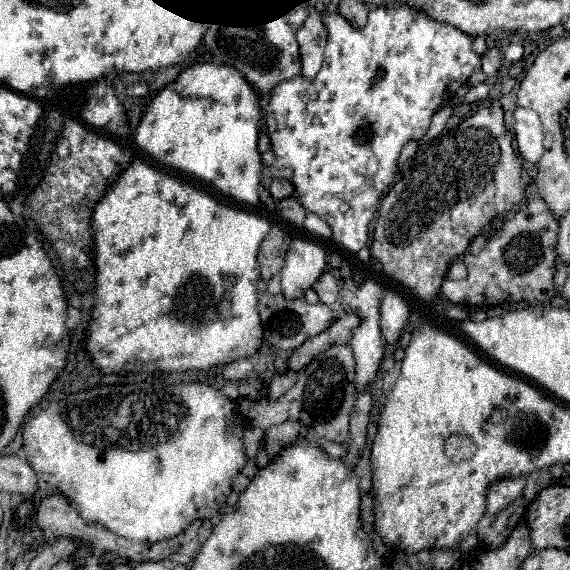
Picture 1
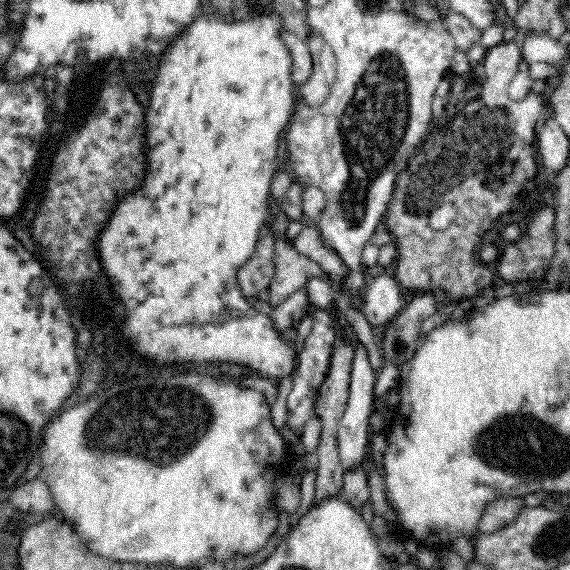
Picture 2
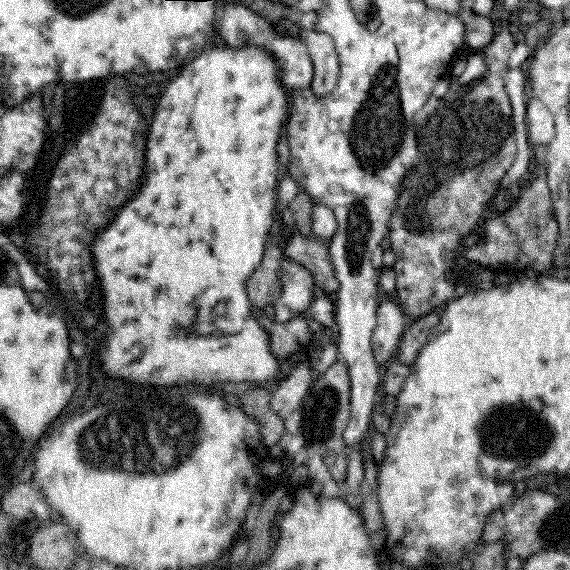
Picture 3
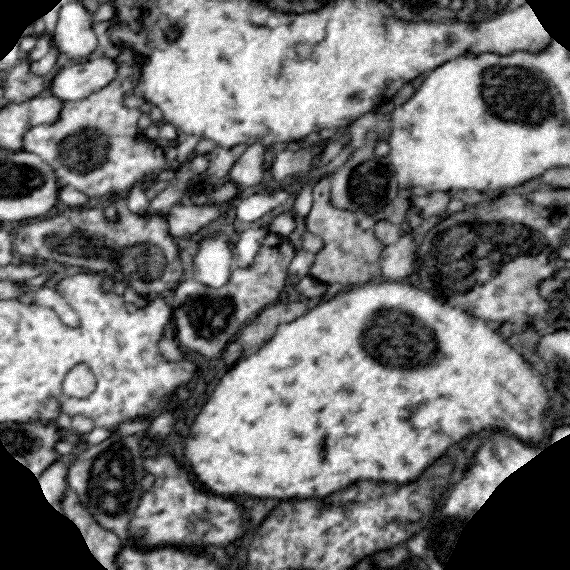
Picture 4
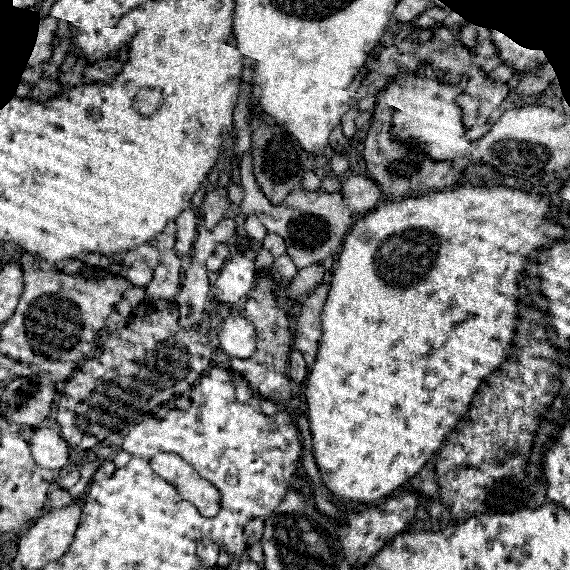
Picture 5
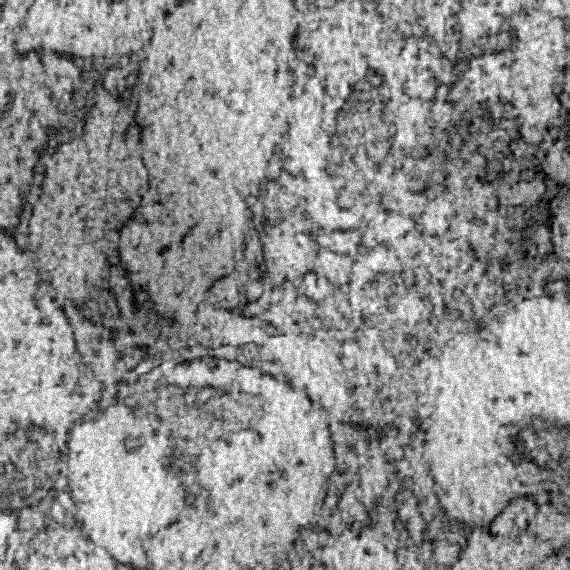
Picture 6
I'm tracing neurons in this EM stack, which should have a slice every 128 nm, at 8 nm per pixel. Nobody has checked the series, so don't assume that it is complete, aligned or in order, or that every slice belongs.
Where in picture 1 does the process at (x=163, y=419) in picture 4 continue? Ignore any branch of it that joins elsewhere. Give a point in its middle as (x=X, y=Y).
(x=259, y=41)

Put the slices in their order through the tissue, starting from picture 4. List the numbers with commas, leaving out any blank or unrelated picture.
4, 5, 1, 3, 2, 6

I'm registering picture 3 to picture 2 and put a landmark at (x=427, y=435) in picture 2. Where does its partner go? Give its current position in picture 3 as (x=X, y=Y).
(x=431, y=447)

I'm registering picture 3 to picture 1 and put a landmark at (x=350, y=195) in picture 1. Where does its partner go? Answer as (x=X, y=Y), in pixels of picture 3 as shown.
(x=363, y=191)

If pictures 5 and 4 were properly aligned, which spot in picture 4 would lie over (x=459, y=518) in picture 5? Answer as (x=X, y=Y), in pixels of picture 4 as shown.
(x=250, y=565)

